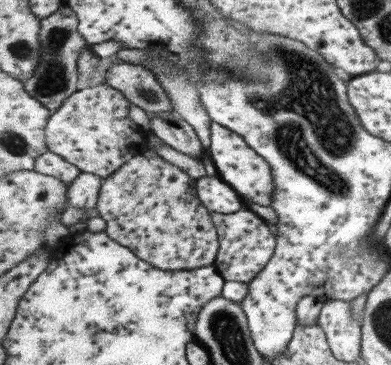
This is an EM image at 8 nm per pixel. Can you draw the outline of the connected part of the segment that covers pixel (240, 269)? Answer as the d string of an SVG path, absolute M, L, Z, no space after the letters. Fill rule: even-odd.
M243 208L232 214L213 212L213 221L221 238L221 250L214 265L228 282L250 283L265 269L277 252L276 236L272 234L265 220L249 208Z

